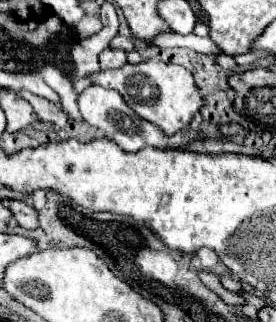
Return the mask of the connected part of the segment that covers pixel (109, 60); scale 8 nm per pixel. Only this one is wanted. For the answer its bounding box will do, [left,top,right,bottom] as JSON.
[100,47,126,69]

